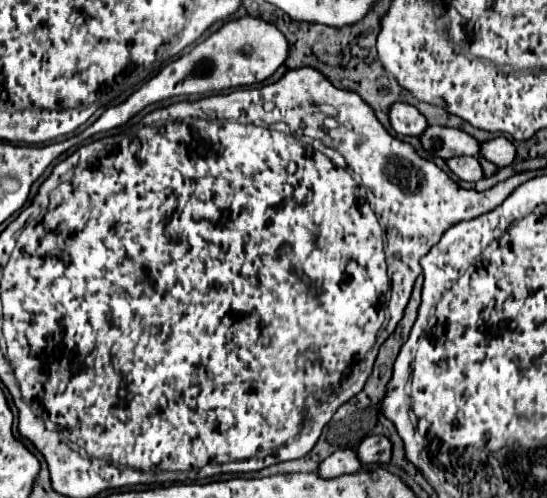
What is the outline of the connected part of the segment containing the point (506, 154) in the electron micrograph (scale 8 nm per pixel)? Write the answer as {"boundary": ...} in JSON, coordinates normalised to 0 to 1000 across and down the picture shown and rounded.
{"boundary":[[[914,273],[914,277],[885,285],[881,289],[881,309],[885,309],[888,321],[896,321],[910,337],[918,337],[918,333],[932,333],[940,325],[940,317],[943,317],[943,293],[929,277]]]}

